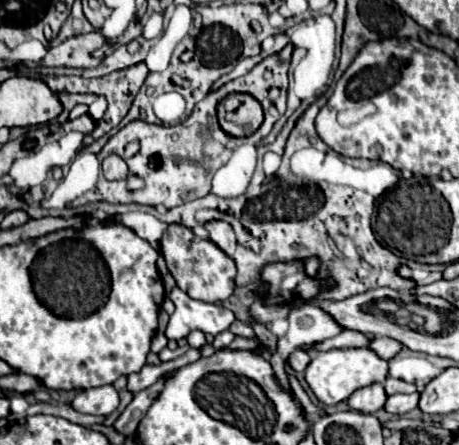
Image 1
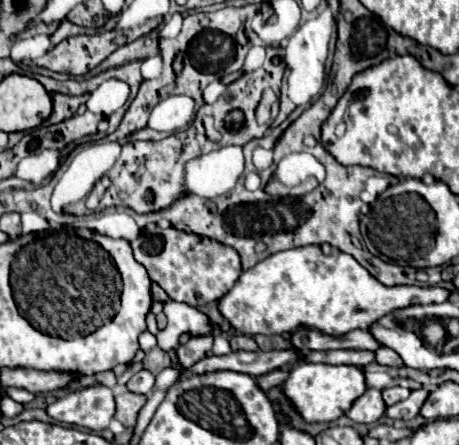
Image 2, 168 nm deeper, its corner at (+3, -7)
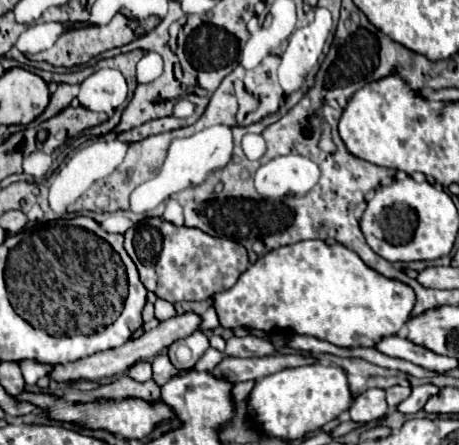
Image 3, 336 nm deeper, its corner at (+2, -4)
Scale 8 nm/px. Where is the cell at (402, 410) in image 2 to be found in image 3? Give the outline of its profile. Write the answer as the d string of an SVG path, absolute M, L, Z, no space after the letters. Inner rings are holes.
M421 385L421 387L413 387L413 393L403 401L403 403L399 403L397 405L397 409L401 411L401 413L405 413L405 415L413 415L413 413L417 413L417 411L421 411L423 409L423 405L427 403L427 399L431 397L431 395L435 395L439 389L435 387L435 385Z

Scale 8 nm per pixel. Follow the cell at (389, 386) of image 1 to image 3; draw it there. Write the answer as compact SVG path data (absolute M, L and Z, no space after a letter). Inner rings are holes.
M395 385L395 387L389 387L387 389L387 403L389 403L389 409L393 411L403 399L407 399L411 393L411 387L403 387L403 385Z

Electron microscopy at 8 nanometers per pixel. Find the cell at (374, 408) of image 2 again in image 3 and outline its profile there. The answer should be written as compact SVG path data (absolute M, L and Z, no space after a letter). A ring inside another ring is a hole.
M367 389L359 397L355 397L349 415L355 423L371 423L381 419L387 413L387 401L383 389Z

